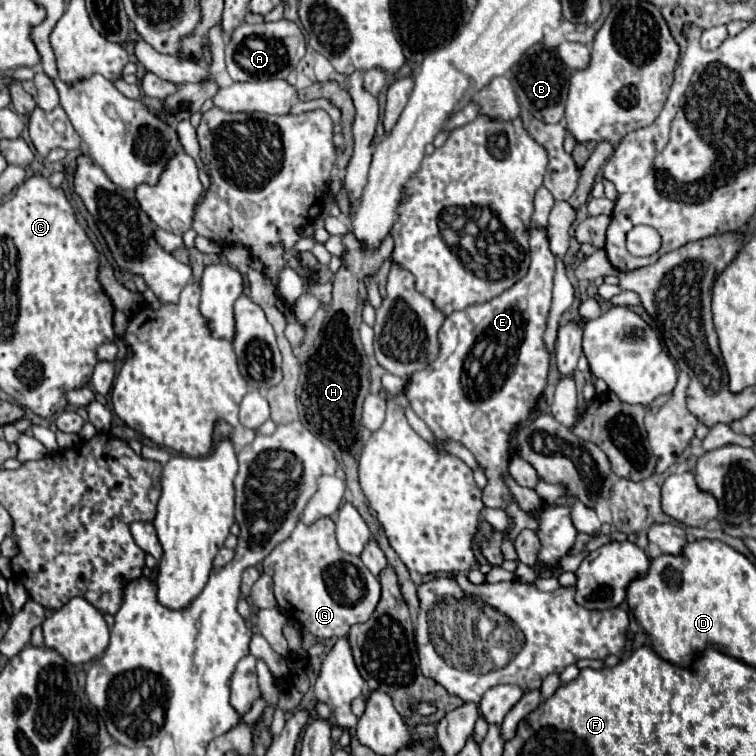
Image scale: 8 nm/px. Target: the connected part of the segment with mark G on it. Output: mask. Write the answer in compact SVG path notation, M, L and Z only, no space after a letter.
M321 518L311 526L299 522L293 534L283 544L277 544L263 560L263 572L273 578L273 590L281 612L287 618L299 622L315 638L323 640L347 636L353 624L367 622L381 596L381 584L377 576L373 576L357 556L351 556L339 548L335 540L335 522L331 518Z

